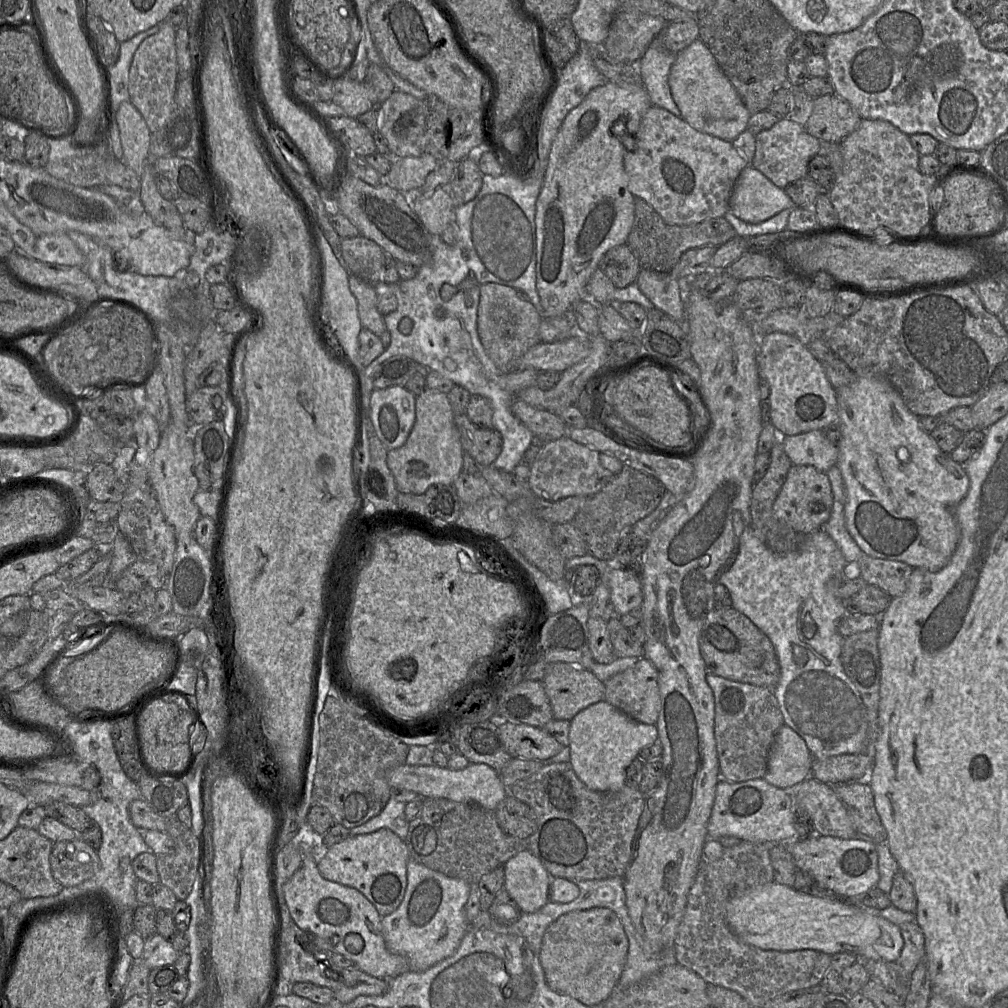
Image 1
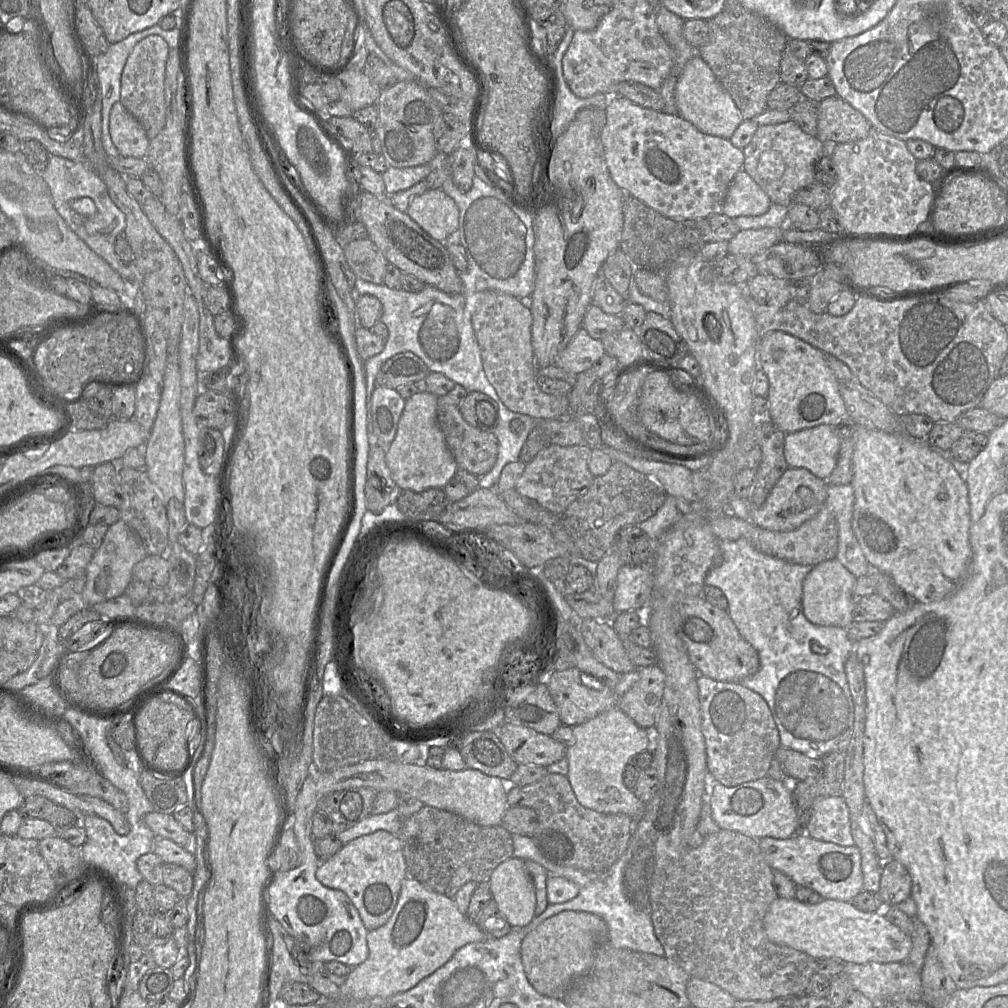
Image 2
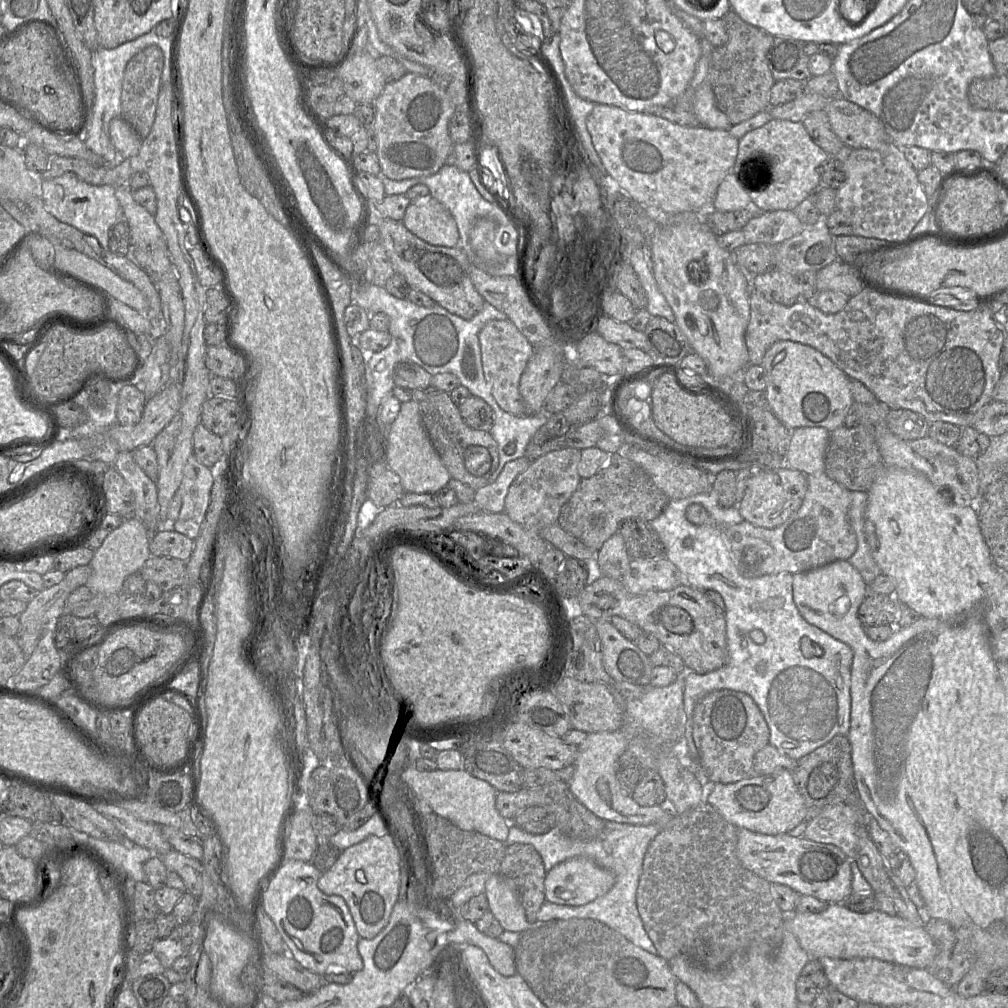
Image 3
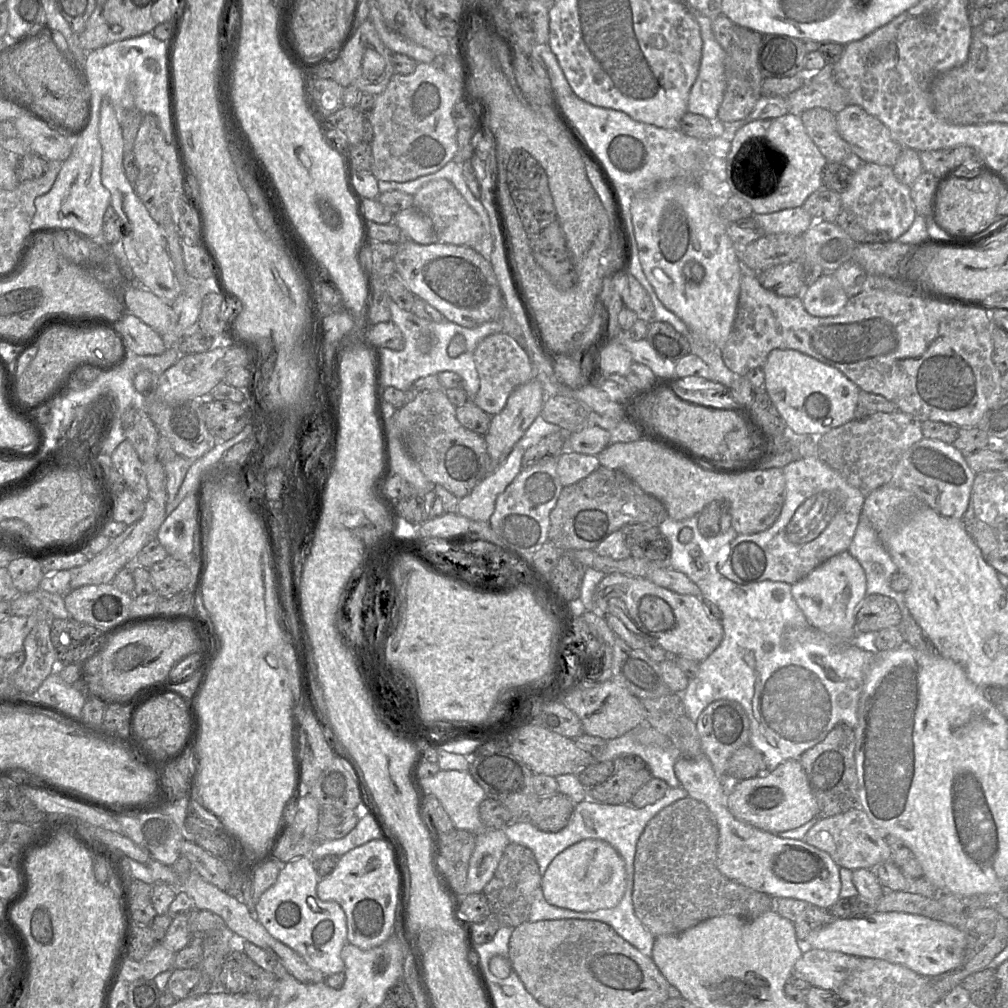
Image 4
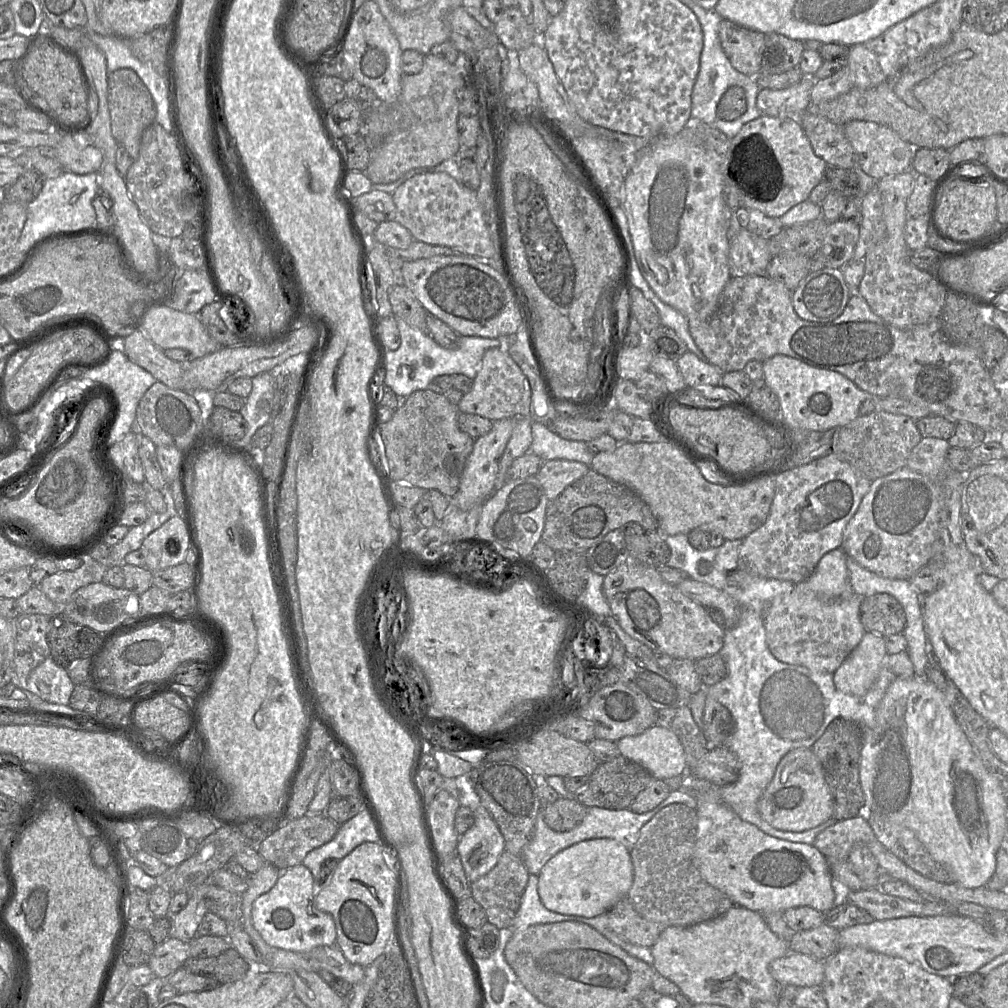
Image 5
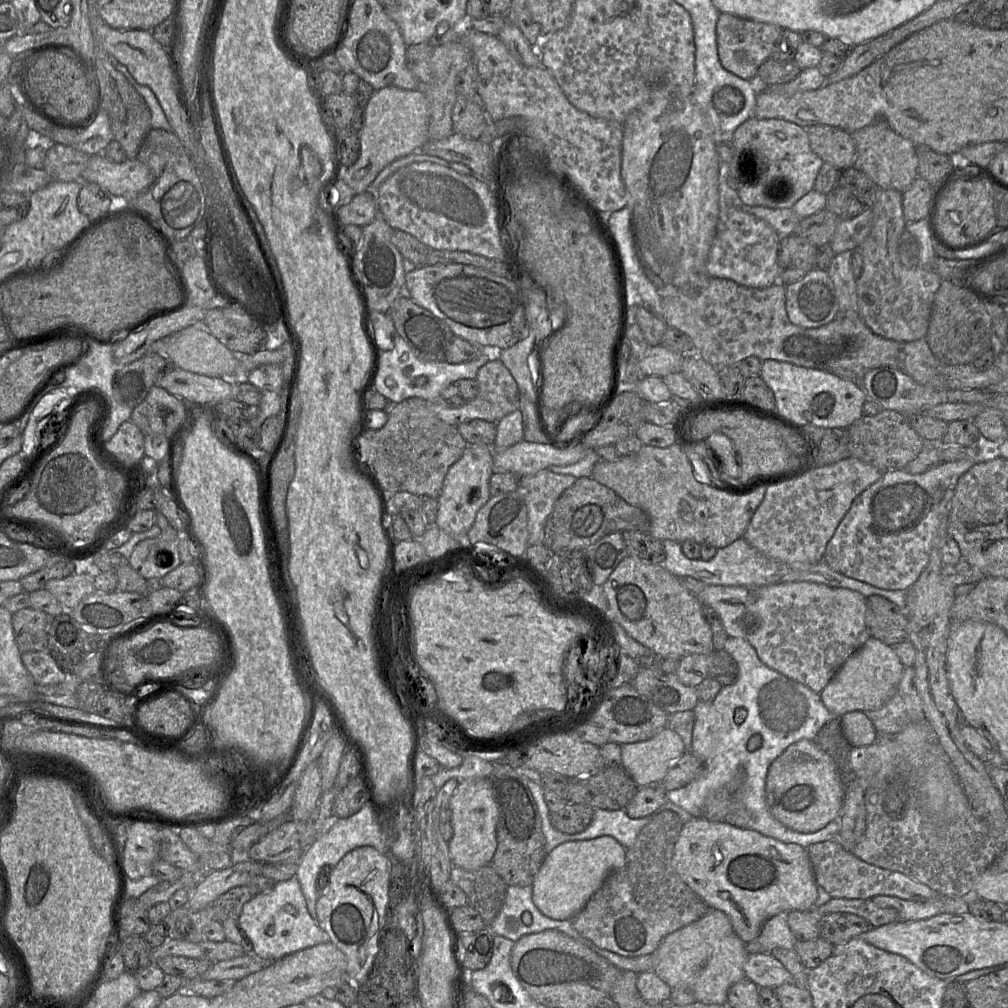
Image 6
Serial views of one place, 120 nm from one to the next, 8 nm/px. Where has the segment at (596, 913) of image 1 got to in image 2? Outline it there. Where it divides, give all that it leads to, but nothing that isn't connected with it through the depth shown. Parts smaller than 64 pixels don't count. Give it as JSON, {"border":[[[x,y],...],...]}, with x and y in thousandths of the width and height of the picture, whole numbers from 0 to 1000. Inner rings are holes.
{"border":[[[558,904],[536,916],[517,937],[517,953],[523,971],[536,986],[558,991],[565,976],[587,958],[591,940],[604,934],[601,915],[580,904]]]}

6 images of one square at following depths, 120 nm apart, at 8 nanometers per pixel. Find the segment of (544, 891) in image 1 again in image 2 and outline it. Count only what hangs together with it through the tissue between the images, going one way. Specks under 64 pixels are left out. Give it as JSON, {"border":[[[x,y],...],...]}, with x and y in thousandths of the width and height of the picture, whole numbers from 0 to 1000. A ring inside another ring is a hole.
{"border":[[[505,851],[490,862],[484,873],[488,892],[508,921],[520,920],[531,910],[531,880],[520,854]]]}

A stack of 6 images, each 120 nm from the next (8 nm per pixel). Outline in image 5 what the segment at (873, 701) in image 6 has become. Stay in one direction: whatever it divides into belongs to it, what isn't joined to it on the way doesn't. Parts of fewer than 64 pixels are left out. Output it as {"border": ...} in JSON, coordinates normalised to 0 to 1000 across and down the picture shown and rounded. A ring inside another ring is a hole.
{"border":[[[859,627],[853,638],[828,666],[828,683],[837,688],[856,691],[871,673],[879,650],[878,633]]]}

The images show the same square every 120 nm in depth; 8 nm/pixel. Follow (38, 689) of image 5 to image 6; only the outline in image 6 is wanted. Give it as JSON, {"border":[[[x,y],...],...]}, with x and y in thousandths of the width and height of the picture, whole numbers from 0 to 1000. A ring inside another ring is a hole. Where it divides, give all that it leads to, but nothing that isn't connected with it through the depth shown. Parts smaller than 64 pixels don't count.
{"border":[[[48,646],[24,647],[21,655],[36,679],[56,680],[69,674]]]}

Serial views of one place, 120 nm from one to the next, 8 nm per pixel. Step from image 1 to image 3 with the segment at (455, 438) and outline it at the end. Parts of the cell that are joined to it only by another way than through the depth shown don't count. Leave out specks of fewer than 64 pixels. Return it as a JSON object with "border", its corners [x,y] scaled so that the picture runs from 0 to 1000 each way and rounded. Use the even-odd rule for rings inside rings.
{"border":[[[416,399],[399,400],[394,415],[384,427],[386,432],[376,433],[382,442],[381,457],[397,473],[402,488],[433,490],[444,481],[447,472],[421,424]]]}

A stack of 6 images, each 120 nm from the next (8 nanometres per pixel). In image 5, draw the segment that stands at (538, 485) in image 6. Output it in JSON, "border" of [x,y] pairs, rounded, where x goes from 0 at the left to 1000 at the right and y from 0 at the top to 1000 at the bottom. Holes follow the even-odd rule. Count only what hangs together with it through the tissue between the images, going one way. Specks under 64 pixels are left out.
{"border":[[[551,455],[539,458],[531,471],[545,497],[553,494],[560,485],[583,469],[585,463],[577,458]]]}

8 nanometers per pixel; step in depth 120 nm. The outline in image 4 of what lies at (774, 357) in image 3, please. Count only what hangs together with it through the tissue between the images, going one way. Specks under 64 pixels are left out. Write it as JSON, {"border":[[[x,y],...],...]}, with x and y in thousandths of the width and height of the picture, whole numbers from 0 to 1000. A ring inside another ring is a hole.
{"border":[[[767,346],[756,366],[758,386],[787,432],[815,433],[847,416],[853,386],[832,366],[788,346]]]}

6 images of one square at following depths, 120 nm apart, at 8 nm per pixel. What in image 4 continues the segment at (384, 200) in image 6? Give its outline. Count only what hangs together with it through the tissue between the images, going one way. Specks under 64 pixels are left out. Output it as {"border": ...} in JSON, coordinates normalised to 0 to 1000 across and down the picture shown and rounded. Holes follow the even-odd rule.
{"border":[[[442,178],[427,180],[410,195],[410,205],[427,216],[434,240],[470,245],[477,237],[479,222],[476,214],[446,180]]]}

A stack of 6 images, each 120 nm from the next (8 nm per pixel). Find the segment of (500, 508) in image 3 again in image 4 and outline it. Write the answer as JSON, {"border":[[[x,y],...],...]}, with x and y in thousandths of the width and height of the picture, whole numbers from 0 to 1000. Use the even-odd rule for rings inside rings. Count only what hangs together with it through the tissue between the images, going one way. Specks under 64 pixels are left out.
{"border":[[[510,442],[503,452],[502,456],[498,458],[489,469],[485,469],[476,479],[474,479],[468,485],[468,487],[464,491],[455,495],[452,509],[469,517],[485,517],[487,511],[491,506],[492,494],[495,490],[501,487],[501,485],[516,469],[518,465],[517,458],[520,449],[520,445]]]}

